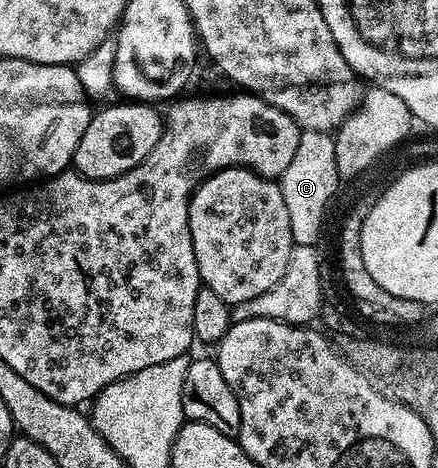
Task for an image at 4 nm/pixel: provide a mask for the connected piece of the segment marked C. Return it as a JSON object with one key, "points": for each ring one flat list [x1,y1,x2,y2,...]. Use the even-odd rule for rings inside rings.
{"points":[[302,130,299,146,278,182,281,194,284,195,284,203,287,204,294,244,317,246,328,203,340,184,334,137,330,133]]}

